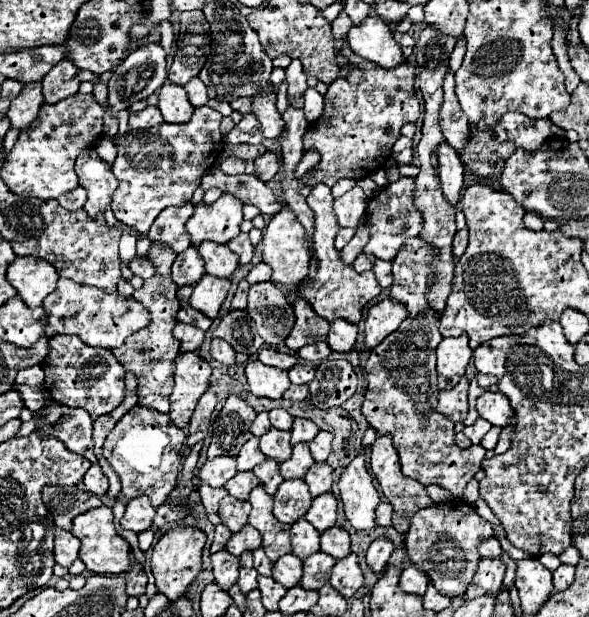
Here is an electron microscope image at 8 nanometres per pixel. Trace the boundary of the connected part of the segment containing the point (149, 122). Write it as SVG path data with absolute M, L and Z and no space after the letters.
M147 106L145 110L133 112L129 116L129 128L133 128L133 130L135 128L153 128L159 124L163 124L163 116L157 106Z

